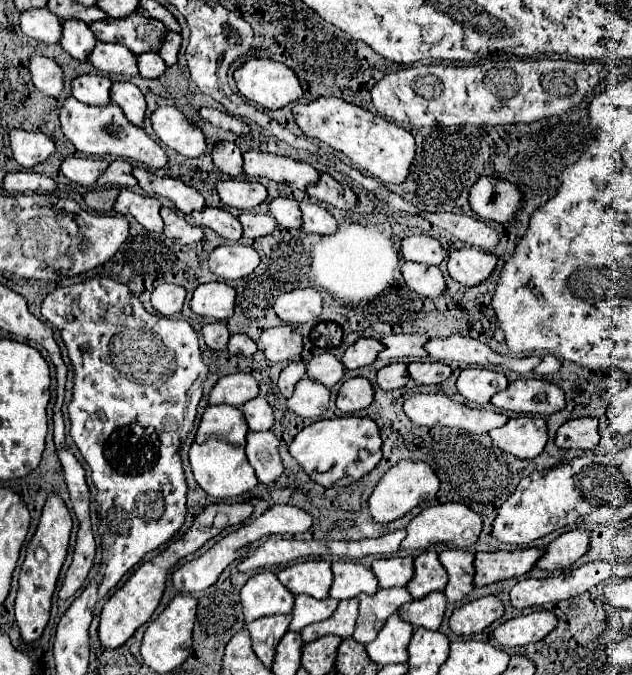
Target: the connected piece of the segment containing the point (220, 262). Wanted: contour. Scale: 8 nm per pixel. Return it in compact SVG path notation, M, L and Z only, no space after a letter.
M220 245L210 255L210 271L224 281L242 279L258 267L258 253L250 245Z

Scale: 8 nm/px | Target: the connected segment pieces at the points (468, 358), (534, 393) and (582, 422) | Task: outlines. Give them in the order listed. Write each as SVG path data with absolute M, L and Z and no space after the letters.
M464 335L430 339L426 343L426 351L436 361L460 361L460 363L478 365L478 367L496 369L496 371L506 371L502 365L508 361L506 357L494 353L488 345Z
M516 379L490 401L500 411L550 415L564 409L564 391L544 379Z
M594 417L570 419L556 433L556 445L562 449L594 449L598 441L598 419Z

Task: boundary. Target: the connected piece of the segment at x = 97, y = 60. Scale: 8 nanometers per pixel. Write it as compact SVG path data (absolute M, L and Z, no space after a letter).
M98 41L94 51L90 53L88 61L100 73L106 73L106 75L126 75L126 77L138 75L136 57L124 45L114 45L114 43Z

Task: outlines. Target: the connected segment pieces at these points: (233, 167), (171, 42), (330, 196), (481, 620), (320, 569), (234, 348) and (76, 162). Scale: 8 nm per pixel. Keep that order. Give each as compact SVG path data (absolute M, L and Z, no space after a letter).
M218 141L212 149L212 159L214 165L230 177L238 177L242 173L242 151L236 143Z
M168 31L166 37L164 37L164 43L162 43L158 55L164 59L164 63L166 63L168 67L176 63L176 55L178 55L178 51L180 51L180 41L182 41L182 37L180 37L180 33L176 33L176 31Z
M320 173L320 179L316 185L308 187L306 193L322 203L328 203L338 209L350 209L358 203L356 195L352 189L340 185L336 179L332 179L328 173Z
M496 595L480 597L458 607L450 617L450 629L458 635L472 635L486 629L504 615L504 605Z
M304 561L292 567L278 571L278 579L284 587L288 587L294 595L306 593L316 599L326 599L332 585L332 569L330 561Z
M232 335L230 341L228 341L228 351L232 355L244 355L244 357L250 357L258 351L256 343L248 337L248 335Z
M66 157L60 165L60 171L78 185L94 185L96 179L106 171L108 161L90 159L90 157Z

